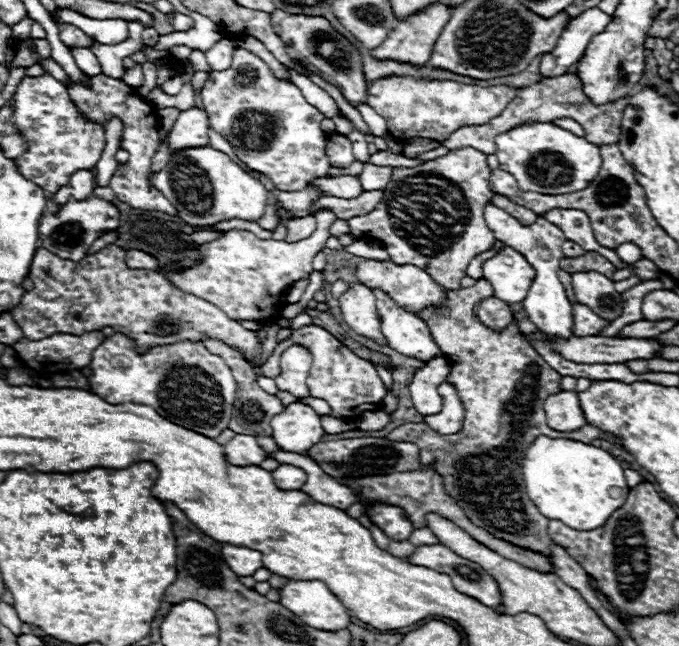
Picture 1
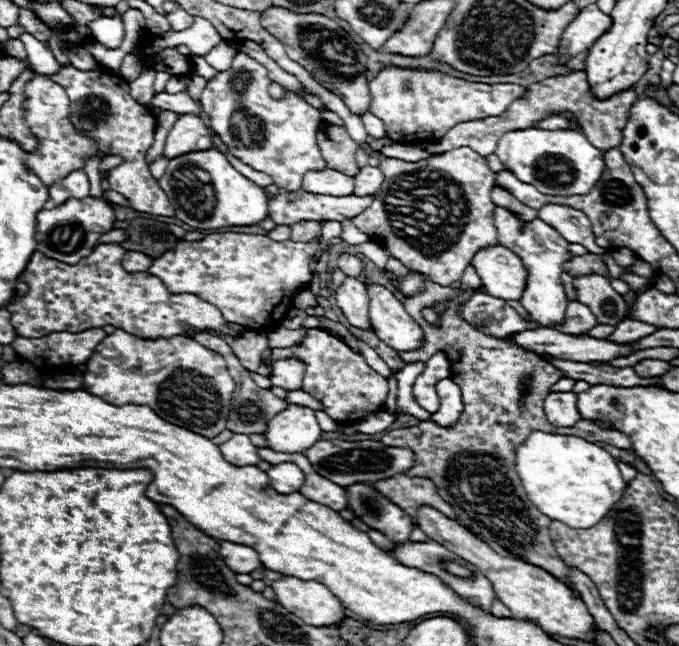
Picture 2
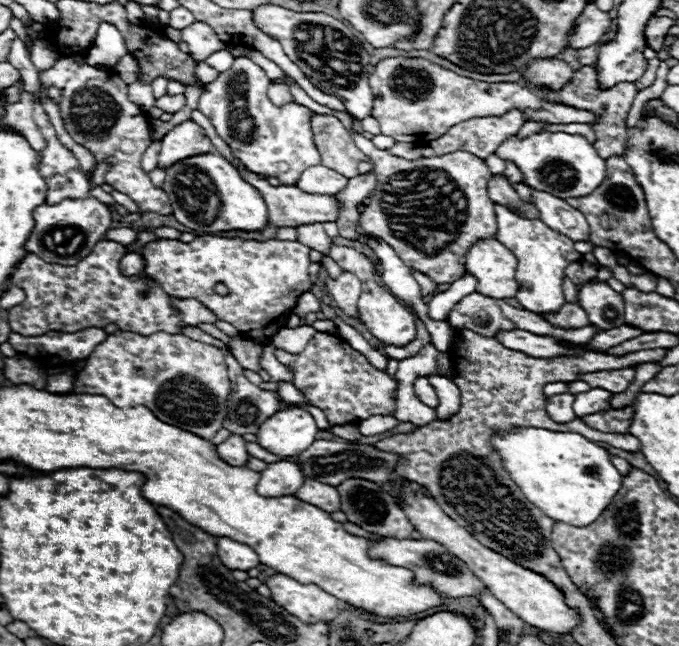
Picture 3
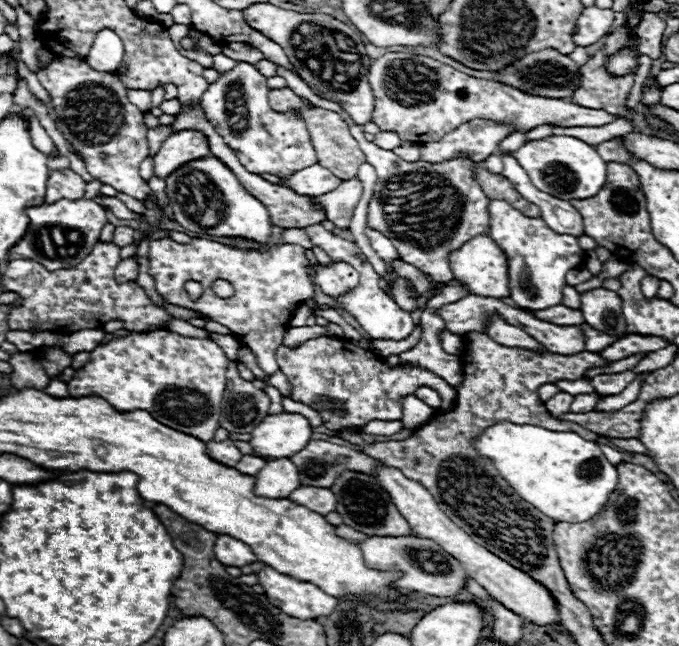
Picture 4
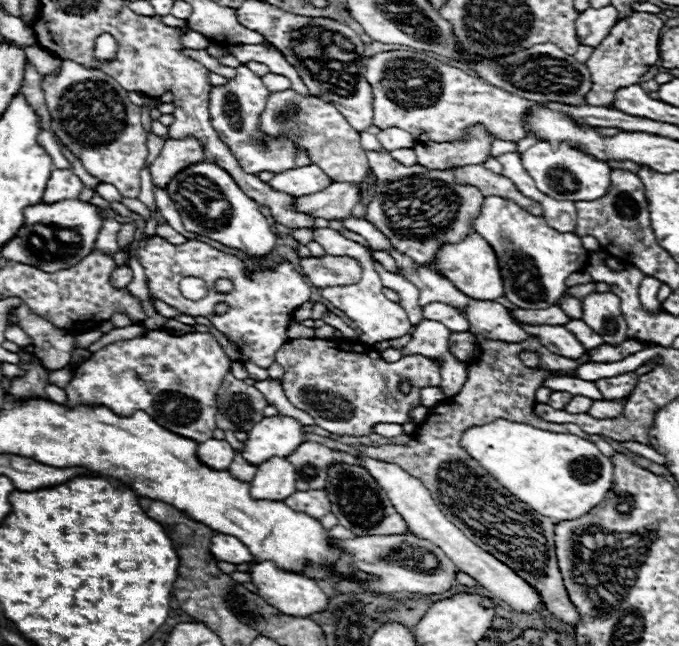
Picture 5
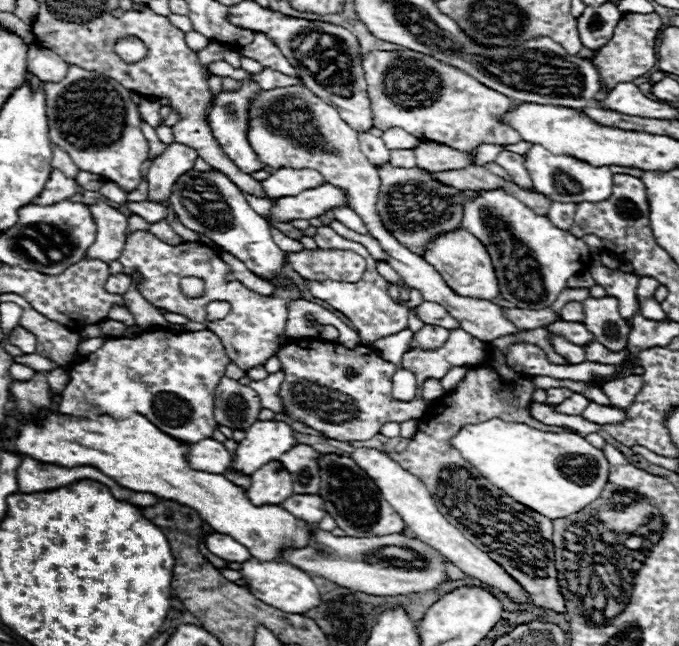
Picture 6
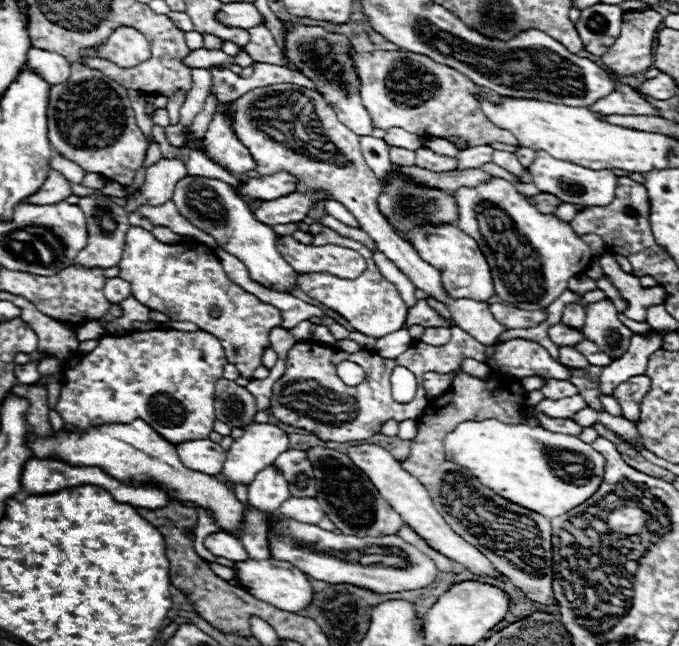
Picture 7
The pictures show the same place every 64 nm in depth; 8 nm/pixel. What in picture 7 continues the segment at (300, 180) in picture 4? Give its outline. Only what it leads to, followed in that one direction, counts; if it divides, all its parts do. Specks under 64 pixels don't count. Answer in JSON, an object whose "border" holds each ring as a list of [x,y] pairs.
{"border":[[[280,172],[280,174],[272,174],[272,176],[238,180],[236,190],[244,198],[274,200],[274,198],[280,198],[280,196],[286,196],[286,194],[296,192],[296,180],[288,172]]]}

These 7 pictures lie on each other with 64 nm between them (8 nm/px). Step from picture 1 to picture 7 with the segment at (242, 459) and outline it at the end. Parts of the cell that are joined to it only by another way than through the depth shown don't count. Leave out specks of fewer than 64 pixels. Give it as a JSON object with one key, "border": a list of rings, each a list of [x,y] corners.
{"border":[[[186,440],[176,444],[176,452],[180,452],[180,460],[186,468],[194,472],[204,472],[208,476],[216,476],[222,470],[226,460],[226,450],[220,444],[206,440]]]}

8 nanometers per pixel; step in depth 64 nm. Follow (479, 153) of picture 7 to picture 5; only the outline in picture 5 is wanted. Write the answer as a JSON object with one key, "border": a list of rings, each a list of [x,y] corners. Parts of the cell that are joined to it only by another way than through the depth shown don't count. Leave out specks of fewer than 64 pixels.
{"border":[[[494,140],[490,146],[490,158],[498,158],[506,152],[516,152],[516,142],[504,142],[504,140]]]}

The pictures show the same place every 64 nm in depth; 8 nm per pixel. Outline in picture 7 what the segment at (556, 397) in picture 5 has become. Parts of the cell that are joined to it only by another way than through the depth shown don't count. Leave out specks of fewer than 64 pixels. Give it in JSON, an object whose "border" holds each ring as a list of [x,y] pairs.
{"border":[[[544,378],[544,380],[546,380],[546,384],[542,388],[542,394],[546,398],[558,400],[558,398],[564,398],[564,396],[578,394],[578,388],[572,386],[568,380],[552,380],[552,378]]]}

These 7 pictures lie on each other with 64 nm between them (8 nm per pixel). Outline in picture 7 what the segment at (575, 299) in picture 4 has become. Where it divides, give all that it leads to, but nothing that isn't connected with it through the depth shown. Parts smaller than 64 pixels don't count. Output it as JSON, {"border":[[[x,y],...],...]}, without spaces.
{"border":[[[568,304],[564,308],[562,324],[568,324],[572,328],[582,328],[584,326],[584,308],[580,304]]]}

